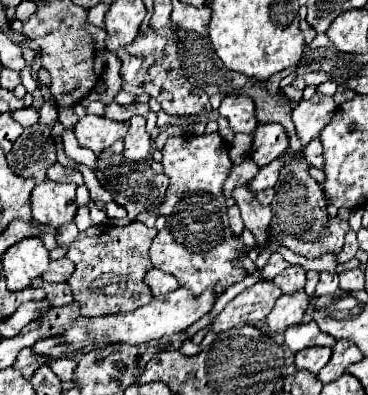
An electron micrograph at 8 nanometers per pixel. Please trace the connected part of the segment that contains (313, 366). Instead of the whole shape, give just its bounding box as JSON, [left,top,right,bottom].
[295,348,331,374]

